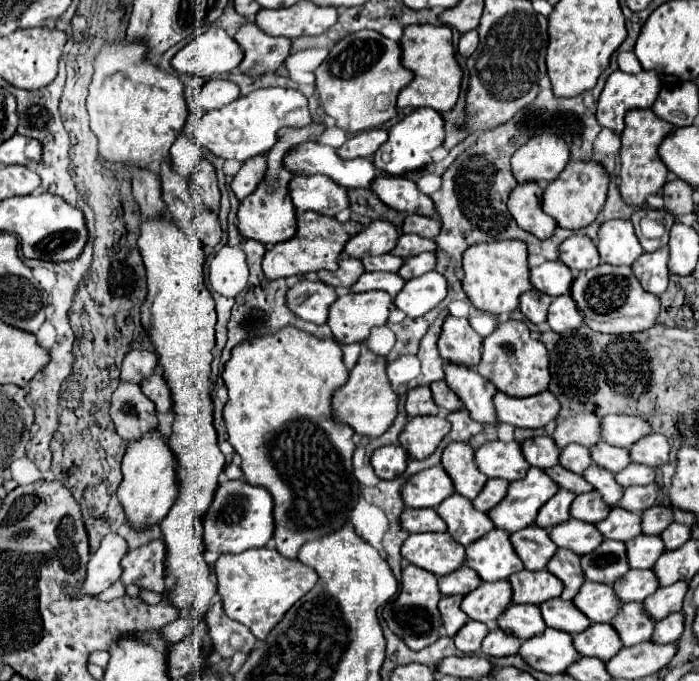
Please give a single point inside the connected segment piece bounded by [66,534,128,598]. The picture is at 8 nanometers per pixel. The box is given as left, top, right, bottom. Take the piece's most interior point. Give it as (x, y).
(103, 570)

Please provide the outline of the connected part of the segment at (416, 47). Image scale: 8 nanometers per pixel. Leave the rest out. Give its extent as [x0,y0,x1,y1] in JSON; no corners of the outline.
[398,24,462,112]

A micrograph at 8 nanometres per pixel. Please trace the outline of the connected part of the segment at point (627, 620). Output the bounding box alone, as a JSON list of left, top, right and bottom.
[612,602,654,646]

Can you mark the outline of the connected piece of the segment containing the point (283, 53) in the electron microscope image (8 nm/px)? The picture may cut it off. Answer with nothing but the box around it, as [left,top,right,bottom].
[234,22,290,76]

